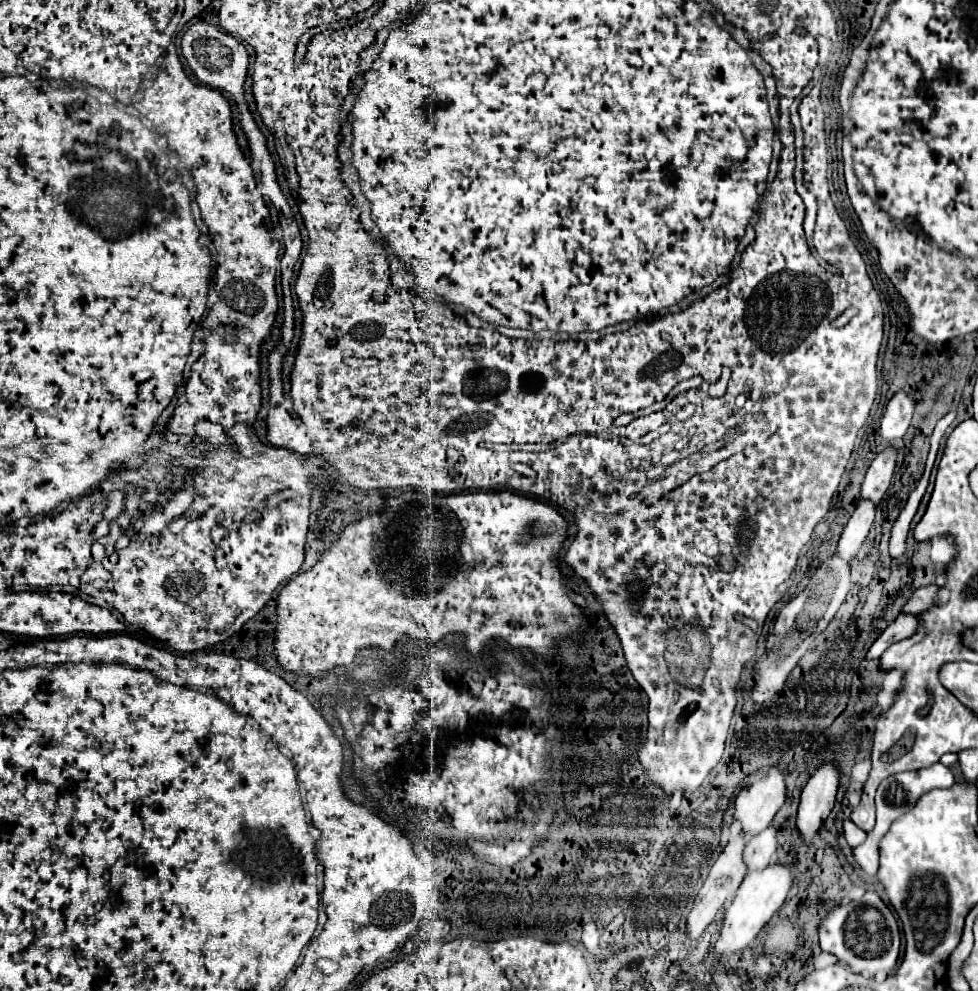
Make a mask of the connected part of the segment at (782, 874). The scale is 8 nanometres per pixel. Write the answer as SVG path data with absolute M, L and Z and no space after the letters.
M781 863L769 865L763 871L747 873L741 887L737 889L731 905L725 909L721 933L719 933L719 939L715 941L715 955L723 957L723 955L749 947L749 943L761 933L761 929L771 921L775 911L783 905L791 885L793 885L793 871Z

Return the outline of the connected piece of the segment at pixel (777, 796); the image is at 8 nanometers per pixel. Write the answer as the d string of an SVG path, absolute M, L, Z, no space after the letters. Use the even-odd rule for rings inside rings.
M771 767L767 775L753 777L737 795L733 807L733 819L741 823L745 839L755 837L767 829L785 803L785 773L779 767Z

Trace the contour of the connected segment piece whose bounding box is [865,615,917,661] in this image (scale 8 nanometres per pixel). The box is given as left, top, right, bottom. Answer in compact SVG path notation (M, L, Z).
M899 615L893 623L889 623L889 627L875 639L875 643L871 645L871 649L867 651L865 659L879 659L881 653L893 645L895 641L901 641L905 637L909 637L913 631L917 629L917 615Z

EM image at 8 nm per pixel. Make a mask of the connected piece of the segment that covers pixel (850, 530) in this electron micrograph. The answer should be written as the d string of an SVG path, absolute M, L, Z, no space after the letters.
M861 499L837 545L837 553L843 559L851 561L857 555L861 543L865 541L871 525L873 525L873 519L875 519L875 503L869 499Z

